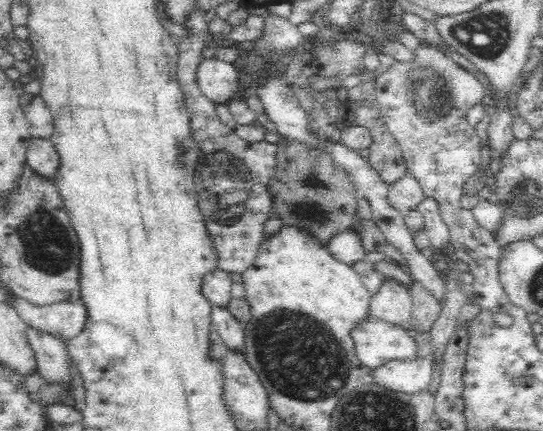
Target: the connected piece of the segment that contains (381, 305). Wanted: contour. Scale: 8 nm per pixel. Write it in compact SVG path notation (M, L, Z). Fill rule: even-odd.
M384 279L381 288L370 298L368 314L384 322L405 328L413 312L411 291L395 280Z

